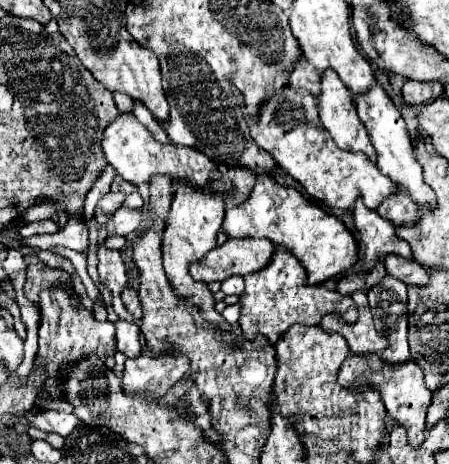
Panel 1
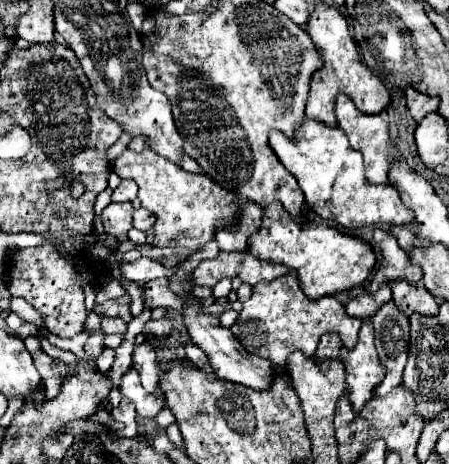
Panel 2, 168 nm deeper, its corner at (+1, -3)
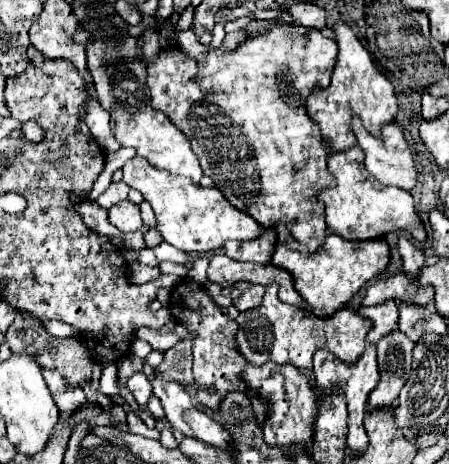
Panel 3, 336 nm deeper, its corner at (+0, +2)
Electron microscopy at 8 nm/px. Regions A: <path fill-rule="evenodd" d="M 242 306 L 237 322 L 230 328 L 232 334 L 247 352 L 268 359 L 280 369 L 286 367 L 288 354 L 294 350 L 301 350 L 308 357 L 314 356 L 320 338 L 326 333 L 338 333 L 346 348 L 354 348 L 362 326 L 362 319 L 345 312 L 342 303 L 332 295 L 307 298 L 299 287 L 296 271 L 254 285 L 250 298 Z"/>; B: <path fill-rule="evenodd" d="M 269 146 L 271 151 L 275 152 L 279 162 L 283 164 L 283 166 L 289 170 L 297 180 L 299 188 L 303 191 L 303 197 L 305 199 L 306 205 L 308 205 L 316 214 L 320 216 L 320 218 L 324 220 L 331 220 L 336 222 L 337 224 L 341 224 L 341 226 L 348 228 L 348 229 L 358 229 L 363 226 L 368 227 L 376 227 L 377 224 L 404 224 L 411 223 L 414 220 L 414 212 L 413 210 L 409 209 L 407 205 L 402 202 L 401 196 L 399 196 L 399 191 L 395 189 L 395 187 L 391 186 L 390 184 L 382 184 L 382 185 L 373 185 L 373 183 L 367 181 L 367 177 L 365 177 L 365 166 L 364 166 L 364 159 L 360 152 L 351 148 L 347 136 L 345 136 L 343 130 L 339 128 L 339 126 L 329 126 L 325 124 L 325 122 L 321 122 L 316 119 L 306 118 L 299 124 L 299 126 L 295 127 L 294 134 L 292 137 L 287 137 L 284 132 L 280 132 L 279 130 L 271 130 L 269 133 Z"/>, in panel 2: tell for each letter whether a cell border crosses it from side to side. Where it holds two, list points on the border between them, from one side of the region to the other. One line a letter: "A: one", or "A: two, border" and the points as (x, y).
A: one
B: one

